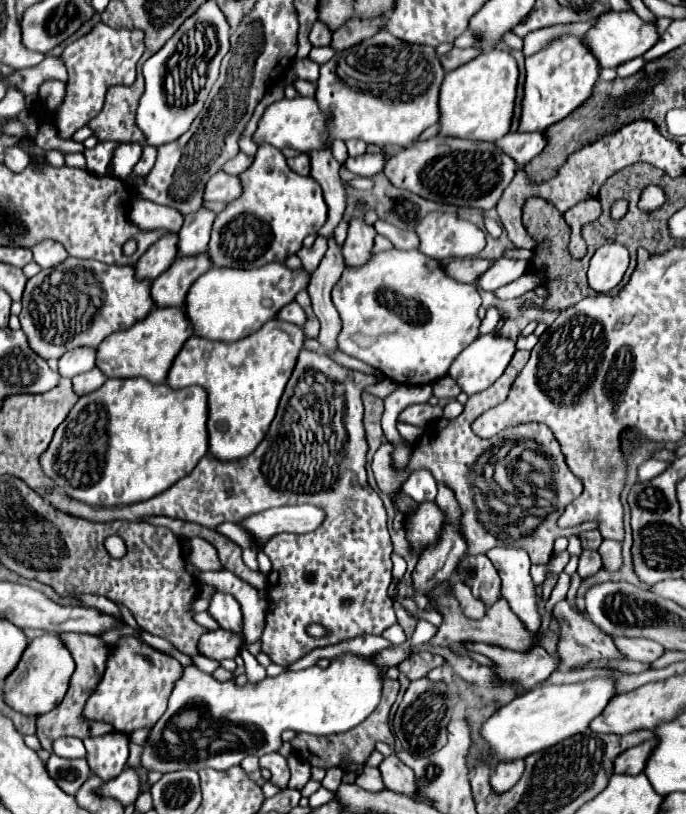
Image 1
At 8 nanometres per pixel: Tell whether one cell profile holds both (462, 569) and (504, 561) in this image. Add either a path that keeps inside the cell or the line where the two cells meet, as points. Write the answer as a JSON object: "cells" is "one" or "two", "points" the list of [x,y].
{"cells":"two","points":[[486,554],[489,557],[489,560],[493,562],[494,567],[497,568],[498,575],[501,577],[502,597]]}

